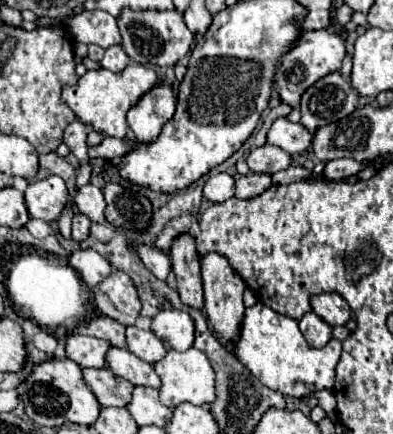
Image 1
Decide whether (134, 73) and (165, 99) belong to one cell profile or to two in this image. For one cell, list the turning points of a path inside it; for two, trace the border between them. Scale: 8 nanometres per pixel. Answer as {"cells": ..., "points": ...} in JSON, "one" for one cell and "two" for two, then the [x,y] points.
{"cells":"two","points":[[131,107],[134,101],[137,101],[138,97],[142,96],[142,93],[147,92],[154,85],[157,85],[158,81],[162,80]]}

